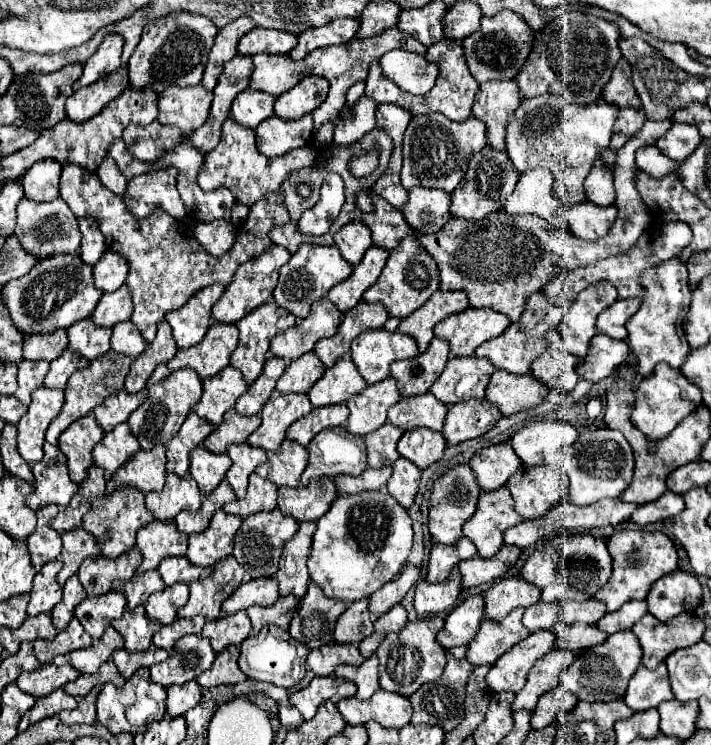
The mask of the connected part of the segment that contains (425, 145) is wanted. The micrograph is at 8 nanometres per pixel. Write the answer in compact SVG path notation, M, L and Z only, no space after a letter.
M426 113L412 117L406 133L404 133L404 167L402 167L402 185L406 189L414 187L436 187L452 193L456 185L464 179L468 171L468 161L474 153L486 147L486 125L468 117L466 121L450 121L440 113Z

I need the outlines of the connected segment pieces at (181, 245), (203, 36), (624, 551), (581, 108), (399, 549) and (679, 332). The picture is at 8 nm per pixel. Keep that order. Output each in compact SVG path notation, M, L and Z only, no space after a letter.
M64 165L60 178L60 197L70 205L76 217L94 217L98 219L100 231L106 239L108 249L114 253L120 253L130 263L130 273L126 279L126 285L132 293L134 301L134 313L132 323L138 327L140 335L146 343L152 343L156 335L156 325L160 319L166 317L166 313L182 307L194 293L200 289L220 283L230 285L234 279L236 269L252 259L252 255L260 255L268 247L272 247L270 231L274 227L280 227L282 223L288 223L288 209L284 207L284 193L276 191L272 195L266 195L264 199L256 201L250 207L250 215L242 225L248 225L248 231L242 227L236 233L236 243L232 249L220 257L208 255L192 231L186 225L180 225L178 219L172 219L164 211L154 211L146 219L136 219L128 213L122 197L114 195L108 187L102 185L96 173L84 171L76 165Z
M176 13L154 19L144 27L142 39L134 49L128 61L128 79L132 89L152 89L162 93L170 85L190 87L198 85L202 79L202 71L208 63L208 53L214 45L218 29L204 15L192 13Z
M638 529L618 531L608 539L608 551L614 559L614 563L612 563L614 571L612 571L608 585L604 585L594 595L594 599L604 603L610 613L618 611L628 601L644 601L656 579L678 569L676 545L670 541L668 535L664 535L660 531L654 531L654 533L646 533L646 531L638 531Z
M540 95L532 99L522 99L520 107L510 119L506 147L508 157L518 173L534 167L544 167L552 171L556 185L554 191L564 203L564 209L568 209L586 199L584 179L592 171L598 153L602 153L610 145L612 125L618 117L618 107L596 99L588 105L562 105L556 109L554 99L560 97Z
M386 487L362 495L336 497L330 511L318 521L308 555L310 579L324 595L354 603L368 599L392 581L406 565L412 549L412 521L388 495Z
M670 259L642 273L640 284L646 291L642 295L640 311L626 323L628 329L626 343L638 359L638 373L642 377L650 377L656 363L660 361L666 361L670 367L680 369L690 353L690 345L682 329L692 295L688 287L688 271L680 259Z

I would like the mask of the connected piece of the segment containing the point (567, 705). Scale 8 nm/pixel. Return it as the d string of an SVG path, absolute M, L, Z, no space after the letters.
M558 685L554 687L552 691L544 693L540 699L538 699L538 705L532 713L532 719L530 719L530 725L532 729L544 729L548 727L558 713L562 711L572 711L572 707L576 707L578 699L576 695L572 695L566 687Z

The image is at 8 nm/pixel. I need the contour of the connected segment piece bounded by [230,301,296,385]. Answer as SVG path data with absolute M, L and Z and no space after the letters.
M268 301L268 303L260 305L260 307L256 307L254 311L250 311L246 317L242 317L242 319L236 323L236 327L238 327L238 331L240 331L240 341L238 341L236 351L230 355L230 365L232 365L234 369L238 369L238 371L244 375L244 381L246 381L248 385L252 385L254 379L258 379L258 375L260 375L260 371L262 371L262 367L264 367L264 363L266 363L266 357L268 357L270 341L272 341L278 333L282 333L282 331L294 327L294 321L296 321L296 317L294 317L292 313L288 313L288 311L284 311L282 307L276 307L272 301Z

